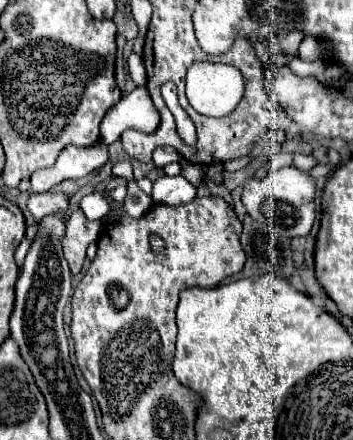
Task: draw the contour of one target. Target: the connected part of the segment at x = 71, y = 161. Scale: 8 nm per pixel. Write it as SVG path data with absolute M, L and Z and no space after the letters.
M103 142L93 146L65 146L51 168L33 172L33 192L49 192L55 184L69 178L83 178L89 172L105 166L109 148Z

